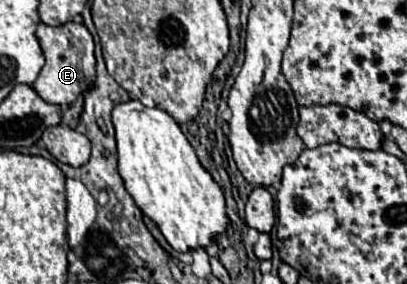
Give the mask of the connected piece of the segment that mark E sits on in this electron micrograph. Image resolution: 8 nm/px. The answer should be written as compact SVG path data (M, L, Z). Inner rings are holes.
M73 21L58 27L38 24L36 36L38 36L40 48L44 52L46 64L40 70L40 74L38 74L36 82L32 84L32 88L38 92L38 96L44 102L56 104L60 108L68 108L80 94L84 94L90 88L90 84L96 82L94 40L92 40L90 32L84 28L83 24L78 24Z

